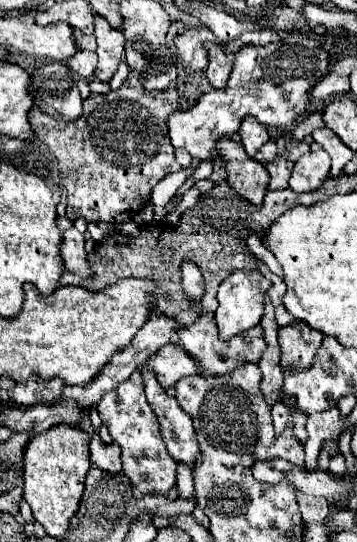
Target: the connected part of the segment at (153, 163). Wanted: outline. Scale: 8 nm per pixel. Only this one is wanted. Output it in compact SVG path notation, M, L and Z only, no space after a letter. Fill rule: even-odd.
M133 71L121 89L109 91L107 95L89 95L83 101L83 115L77 121L59 121L47 117L39 107L29 111L29 123L35 135L53 151L59 163L59 179L61 187L67 191L67 217L75 221L77 217L85 217L87 221L105 221L113 223L115 217L123 211L137 213L143 209L149 199L153 187L173 171L179 171L181 165L175 161L173 145L167 135L167 119L173 111L181 109L181 93L177 89L167 91L147 91L143 87L145 77Z

